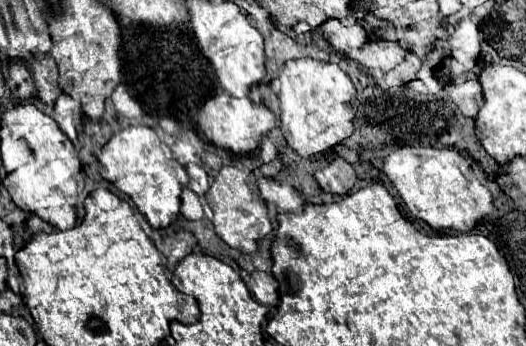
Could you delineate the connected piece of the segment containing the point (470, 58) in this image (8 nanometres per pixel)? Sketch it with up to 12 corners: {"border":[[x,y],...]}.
{"border":[[463,18],[451,34],[451,56],[473,70],[482,27]]}

